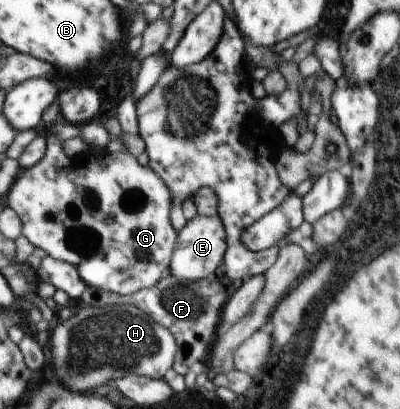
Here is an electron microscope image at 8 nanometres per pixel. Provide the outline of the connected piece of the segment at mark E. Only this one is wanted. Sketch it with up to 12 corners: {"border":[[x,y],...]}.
{"border":[[197,215],[179,231],[171,274],[207,278],[225,259],[221,217]]}

